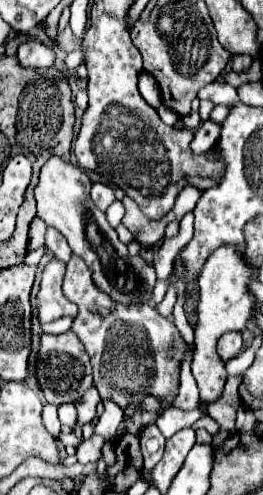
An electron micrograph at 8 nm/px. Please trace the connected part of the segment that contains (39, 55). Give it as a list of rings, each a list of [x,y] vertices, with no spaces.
[[[29,40],[19,46],[19,64],[25,68],[49,68],[55,60],[55,52],[49,44],[41,40]]]

